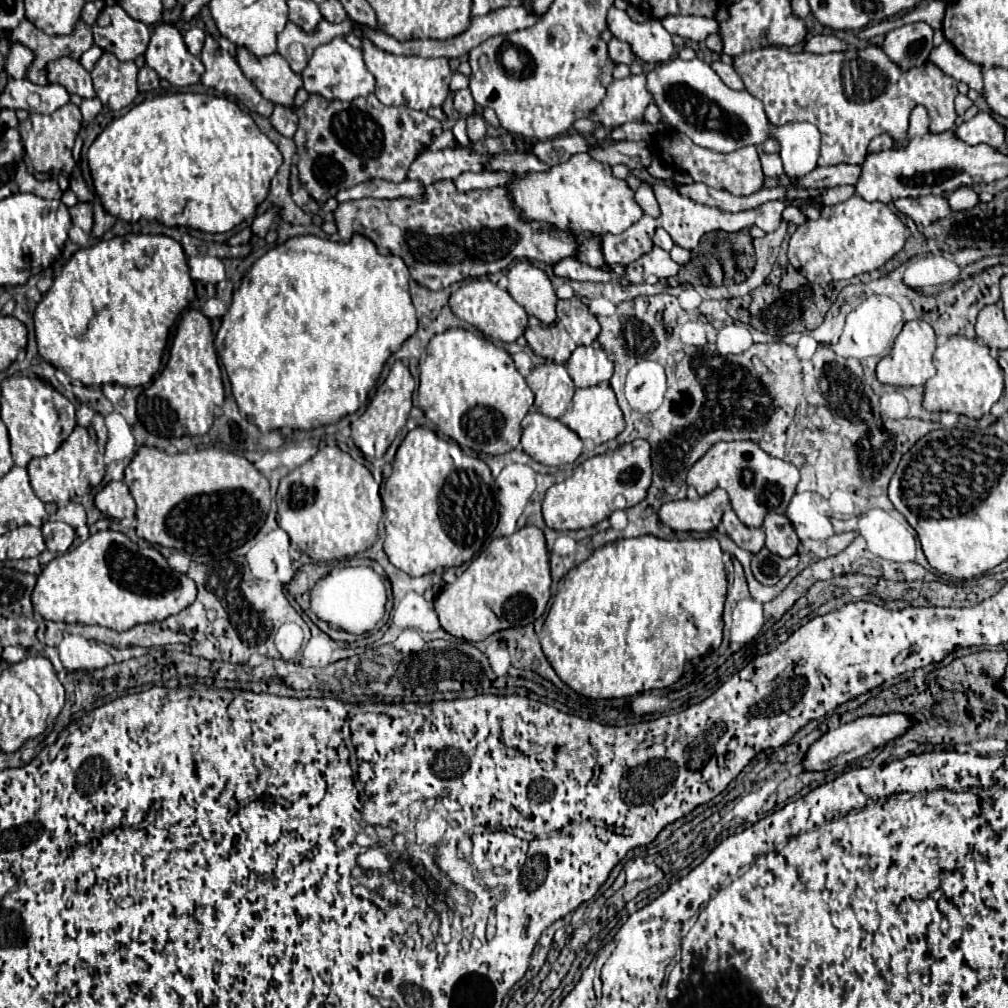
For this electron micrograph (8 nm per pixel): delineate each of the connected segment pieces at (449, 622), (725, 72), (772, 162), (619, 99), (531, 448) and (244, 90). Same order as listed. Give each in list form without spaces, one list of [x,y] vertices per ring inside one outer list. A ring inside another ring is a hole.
[[[523,526],[511,536],[495,538],[453,584],[445,584],[435,598],[435,612],[447,634],[477,642],[499,630],[535,622],[545,612],[551,596],[549,588],[551,574],[545,536],[537,526]]]
[[[719,60],[719,62],[713,62],[711,66],[713,66],[713,70],[719,74],[719,78],[721,78],[729,88],[733,88],[733,90],[745,90],[743,80],[737,76],[737,72],[735,72],[729,64],[723,64],[723,62]]]
[[[759,150],[759,158],[761,158],[761,166],[763,166],[763,174],[771,176],[771,178],[779,178],[783,176],[783,162],[779,154],[769,154]]]
[[[631,74],[623,80],[613,80],[607,86],[607,96],[593,112],[589,112],[589,120],[603,128],[615,128],[625,122],[643,120],[643,112],[649,104],[651,98],[645,88],[645,74]]]
[[[529,412],[523,422],[521,446],[537,462],[545,466],[563,466],[579,458],[583,440],[555,418]]]
[[[207,36],[207,40],[205,40],[201,60],[205,64],[205,74],[201,76],[201,82],[205,86],[237,98],[251,112],[257,112],[265,118],[269,118],[273,114],[275,104],[261,96],[261,92],[245,78],[239,64],[235,62],[235,58],[227,50],[219,48],[219,44],[211,36]]]

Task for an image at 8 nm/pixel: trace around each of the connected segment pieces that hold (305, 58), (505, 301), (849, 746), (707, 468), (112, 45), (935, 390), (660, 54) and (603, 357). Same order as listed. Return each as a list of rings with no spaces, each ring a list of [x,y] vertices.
[[[323,20],[315,32],[303,32],[297,24],[289,22],[277,38],[277,52],[289,62],[289,66],[295,74],[301,74],[305,70],[305,66],[309,64],[317,46],[327,44],[337,36],[345,36],[347,32],[353,30],[353,26],[355,24],[353,22],[349,24],[349,20],[345,20],[341,24],[331,24],[331,22]]]
[[[473,280],[469,284],[463,284],[457,292],[449,298],[451,310],[465,322],[479,328],[487,338],[497,342],[515,342],[519,336],[523,336],[527,328],[527,312],[523,306],[519,306],[507,290],[501,290],[491,280]]]
[[[883,714],[883,716],[863,716],[857,718],[853,722],[847,722],[835,730],[829,730],[827,734],[823,734],[807,752],[805,760],[803,760],[803,768],[805,770],[827,770],[831,766],[841,766],[847,762],[853,762],[869,752],[873,752],[875,748],[887,746],[889,742],[893,742],[895,738],[903,736],[909,728],[913,728],[917,724],[917,720],[909,714]]]
[[[735,440],[735,442],[715,442],[709,452],[699,458],[687,474],[687,484],[693,486],[701,496],[711,492],[713,488],[723,488],[729,494],[731,506],[739,520],[745,526],[763,526],[763,518],[769,512],[785,514],[791,496],[799,484],[799,470],[785,460],[773,458],[759,444],[751,440]]]
[[[119,4],[107,6],[103,12],[111,16],[111,24],[105,28],[93,26],[95,44],[101,50],[113,52],[121,62],[135,60],[147,50],[149,28],[143,22],[133,20]]]
[[[936,334],[935,358],[936,374],[925,382],[925,400],[923,406],[929,412],[955,412],[965,414],[969,418],[981,418],[989,412],[989,408],[1001,398],[1005,382],[1003,370],[997,358],[991,356],[989,348],[983,341],[965,336],[951,336],[945,338],[943,334]]]
[[[611,6],[607,14],[607,28],[617,40],[627,42],[639,60],[649,64],[663,64],[673,56],[671,34],[659,20],[647,20],[639,24],[633,22],[627,12]]]
[[[579,346],[565,366],[577,388],[597,386],[613,376],[613,362],[599,346]]]

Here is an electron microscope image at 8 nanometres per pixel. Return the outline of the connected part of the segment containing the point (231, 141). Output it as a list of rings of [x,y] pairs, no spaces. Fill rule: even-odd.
[[[191,92],[168,93],[133,106],[95,138],[87,160],[95,192],[109,214],[127,222],[145,218],[165,226],[189,226],[211,234],[229,232],[243,220],[253,218],[283,162],[277,146],[259,130],[249,112],[243,112],[223,96]],[[213,190],[217,190],[217,204],[227,204],[229,210],[213,210]]]

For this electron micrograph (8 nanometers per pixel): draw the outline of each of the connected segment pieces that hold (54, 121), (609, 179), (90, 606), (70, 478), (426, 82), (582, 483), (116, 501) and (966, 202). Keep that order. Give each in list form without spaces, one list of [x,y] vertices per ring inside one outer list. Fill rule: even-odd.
[[[73,102],[61,106],[59,110],[55,110],[53,114],[37,114],[31,112],[27,120],[19,122],[19,130],[21,130],[21,138],[23,138],[23,146],[27,152],[27,158],[31,160],[31,166],[35,172],[47,172],[53,176],[69,176],[71,170],[75,168],[75,160],[71,156],[73,150],[73,142],[77,138],[77,132],[81,130],[81,110],[79,106],[75,106]]]
[[[587,152],[575,154],[567,162],[553,166],[549,172],[521,174],[519,180],[507,188],[511,190],[517,206],[521,206],[525,218],[573,232],[579,242],[579,252],[575,258],[589,266],[605,266],[599,250],[601,234],[625,232],[643,216],[643,210],[637,206],[633,190],[627,186],[627,182],[617,180],[611,174],[611,166],[593,160]]]
[[[101,530],[89,536],[83,544],[77,548],[71,548],[69,552],[57,556],[51,560],[41,576],[37,578],[35,590],[33,590],[33,608],[39,612],[45,620],[53,622],[77,622],[77,624],[99,624],[117,632],[129,630],[137,624],[145,622],[157,622],[165,620],[167,616],[173,616],[187,608],[197,596],[195,582],[187,578],[185,574],[169,568],[167,560],[159,554],[155,548],[141,550],[135,542],[131,542],[123,532],[115,530]]]
[[[77,426],[73,430],[73,434],[61,444],[61,448],[51,454],[51,456],[43,456],[43,458],[33,458],[33,462],[29,462],[27,472],[29,472],[29,480],[31,486],[37,494],[39,500],[43,502],[67,502],[73,500],[79,492],[79,488],[87,482],[87,476],[83,476],[83,458],[85,458],[85,450],[89,448],[89,436],[87,436],[87,428]]]
[[[355,28],[355,34],[363,42],[363,56],[369,72],[375,76],[375,96],[387,106],[409,106],[413,110],[429,110],[431,106],[441,106],[449,94],[451,70],[445,58],[421,58],[421,56],[395,56],[377,48],[361,28]]]
[[[633,440],[623,444],[611,454],[601,454],[585,460],[575,468],[573,476],[561,484],[553,484],[543,500],[545,524],[553,530],[567,532],[579,528],[591,528],[613,514],[613,500],[617,494],[625,496],[627,506],[635,506],[647,494],[651,484],[651,450],[647,440]]]
[[[109,482],[97,496],[95,506],[107,514],[109,518],[133,518],[135,516],[135,500],[125,482]]]
[[[957,188],[951,196],[949,196],[949,206],[951,206],[951,210],[953,212],[957,212],[957,210],[969,210],[969,208],[973,208],[975,204],[979,202],[979,198],[977,198],[977,192],[973,190],[973,188]]]

